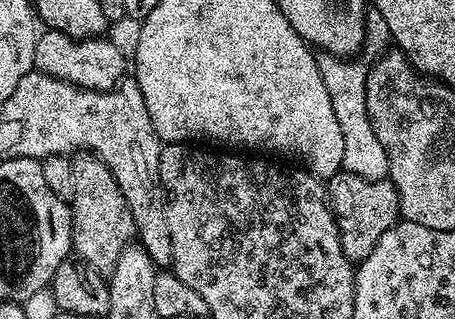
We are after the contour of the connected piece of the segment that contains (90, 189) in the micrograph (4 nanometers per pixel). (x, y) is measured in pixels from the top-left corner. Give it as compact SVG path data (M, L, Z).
M79 153L70 160L72 171L71 246L83 262L104 273L117 265L117 257L136 238L129 205L105 161L94 153Z

